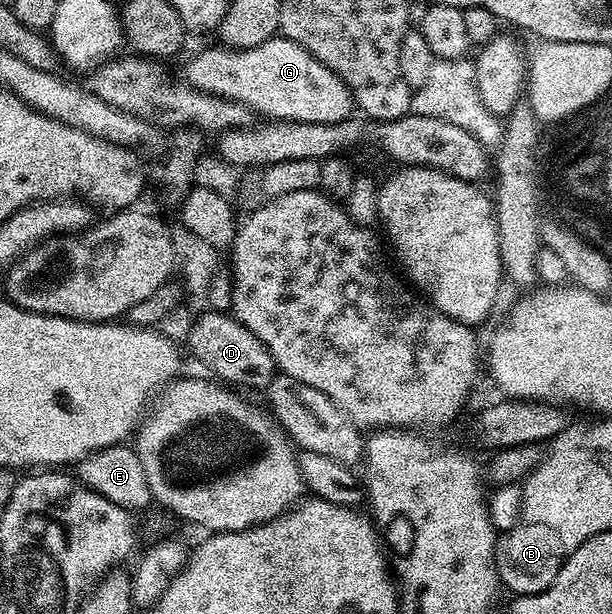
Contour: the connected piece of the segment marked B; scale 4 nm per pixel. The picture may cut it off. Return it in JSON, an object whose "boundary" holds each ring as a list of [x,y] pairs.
{"boundary":[[[518,523],[518,526],[502,531],[495,545],[495,567],[497,580],[512,591],[512,595],[537,595],[549,588],[558,575],[558,569],[566,558],[566,548],[555,536],[554,529],[541,523]]]}

